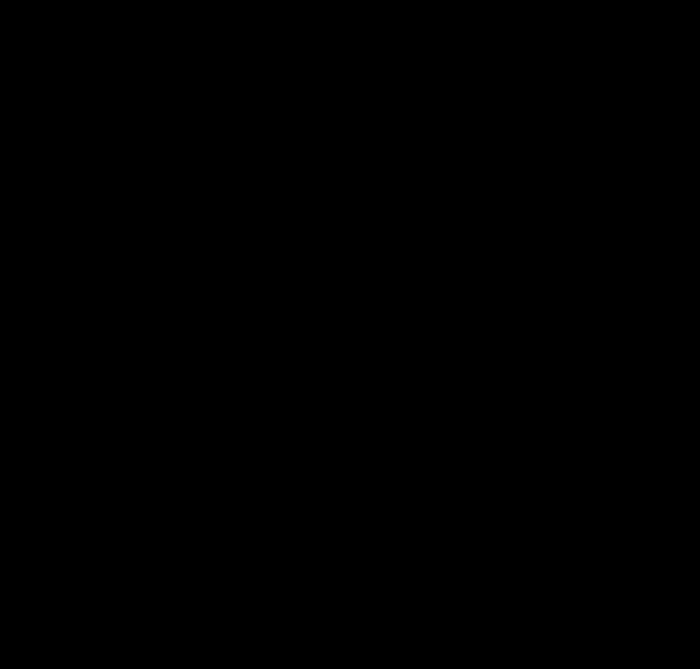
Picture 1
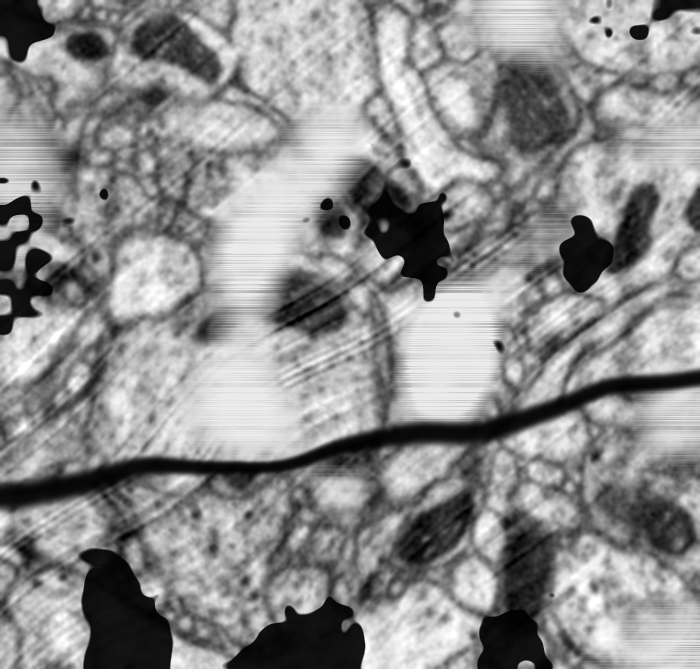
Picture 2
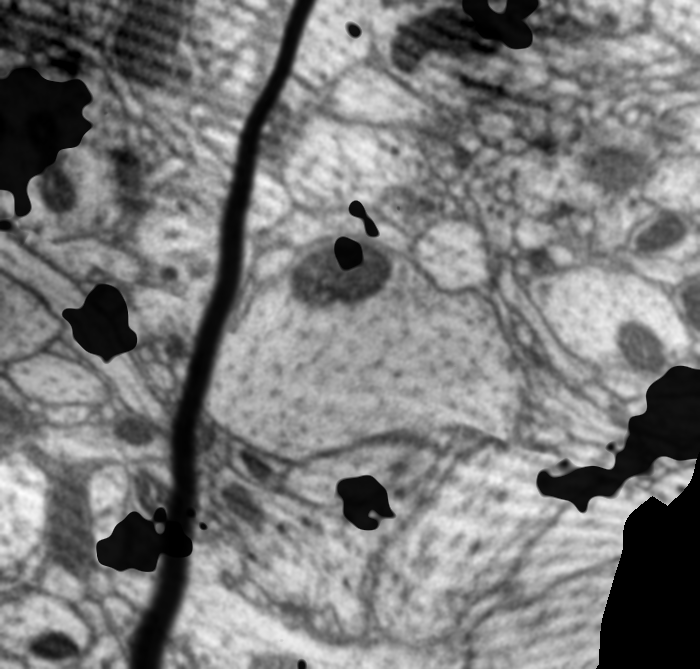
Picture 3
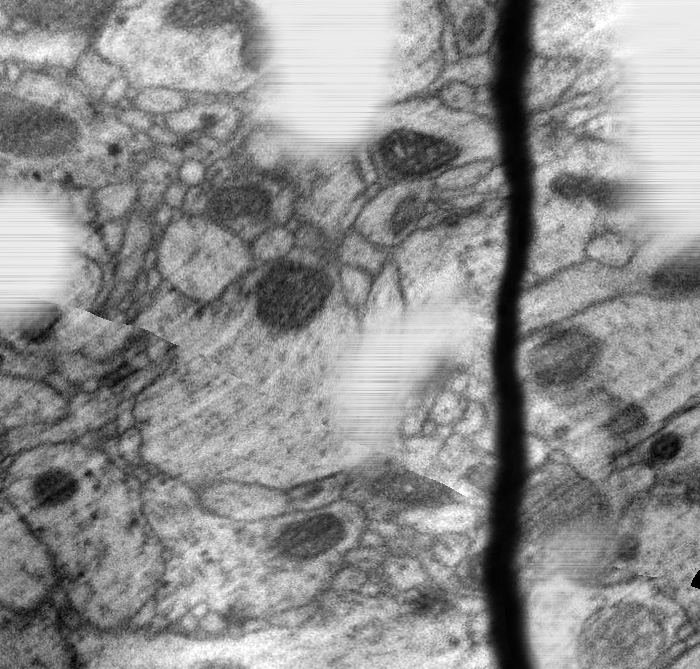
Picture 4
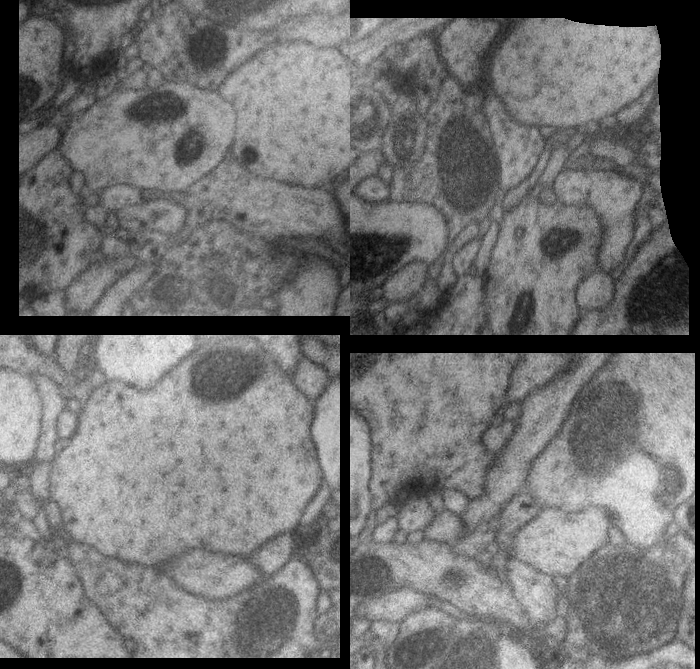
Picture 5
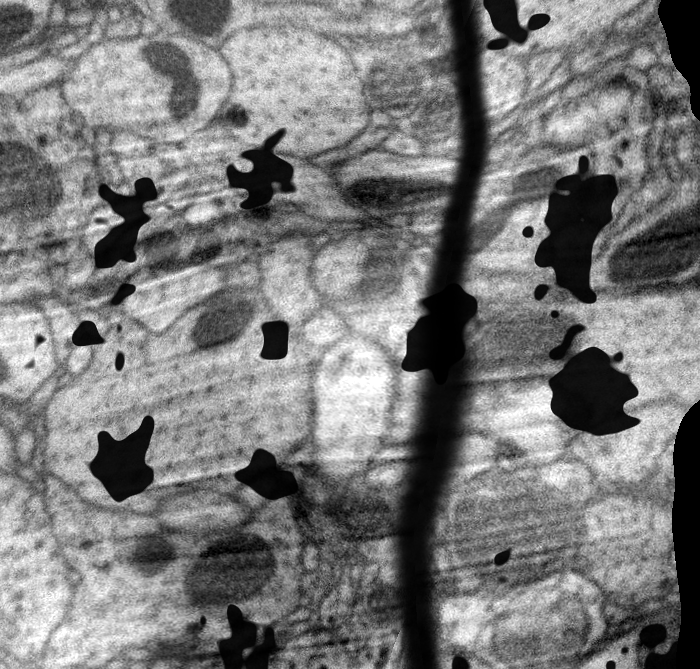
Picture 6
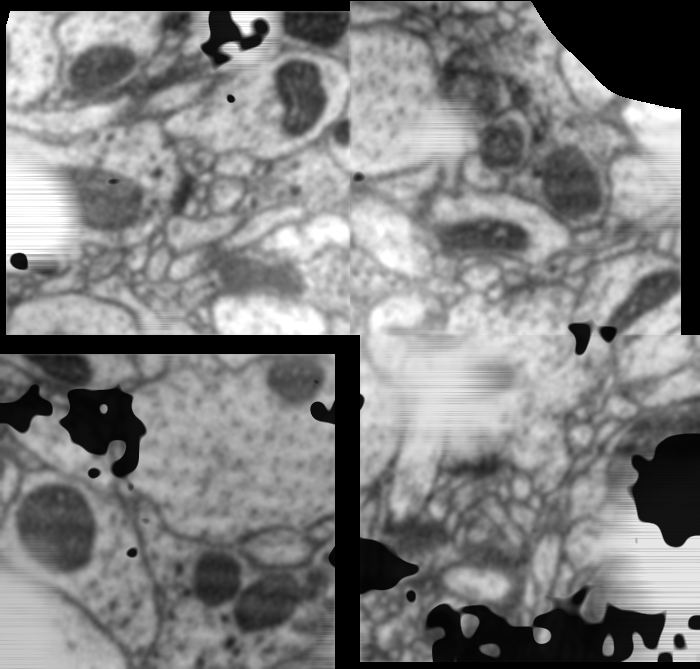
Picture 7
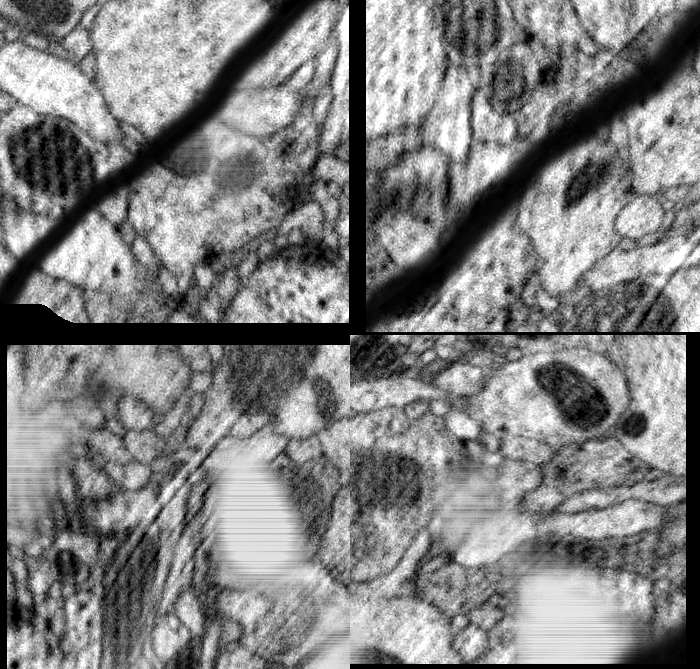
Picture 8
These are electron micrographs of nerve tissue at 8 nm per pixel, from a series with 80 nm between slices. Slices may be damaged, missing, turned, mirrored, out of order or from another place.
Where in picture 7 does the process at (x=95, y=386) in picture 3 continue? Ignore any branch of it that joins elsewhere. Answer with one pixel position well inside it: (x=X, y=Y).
(x=587, y=544)

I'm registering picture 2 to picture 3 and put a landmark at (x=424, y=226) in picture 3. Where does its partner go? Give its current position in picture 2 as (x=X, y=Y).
(x=206, y=254)

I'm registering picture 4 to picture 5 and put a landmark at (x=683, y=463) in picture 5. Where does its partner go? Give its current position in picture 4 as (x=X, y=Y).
(x=653, y=407)

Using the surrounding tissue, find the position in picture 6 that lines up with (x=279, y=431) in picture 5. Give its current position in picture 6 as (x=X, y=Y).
(x=269, y=375)

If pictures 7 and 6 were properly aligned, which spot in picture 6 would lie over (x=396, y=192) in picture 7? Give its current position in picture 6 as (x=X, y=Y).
(x=327, y=167)

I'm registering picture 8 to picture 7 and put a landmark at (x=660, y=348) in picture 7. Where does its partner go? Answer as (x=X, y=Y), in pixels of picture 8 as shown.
(x=580, y=236)

